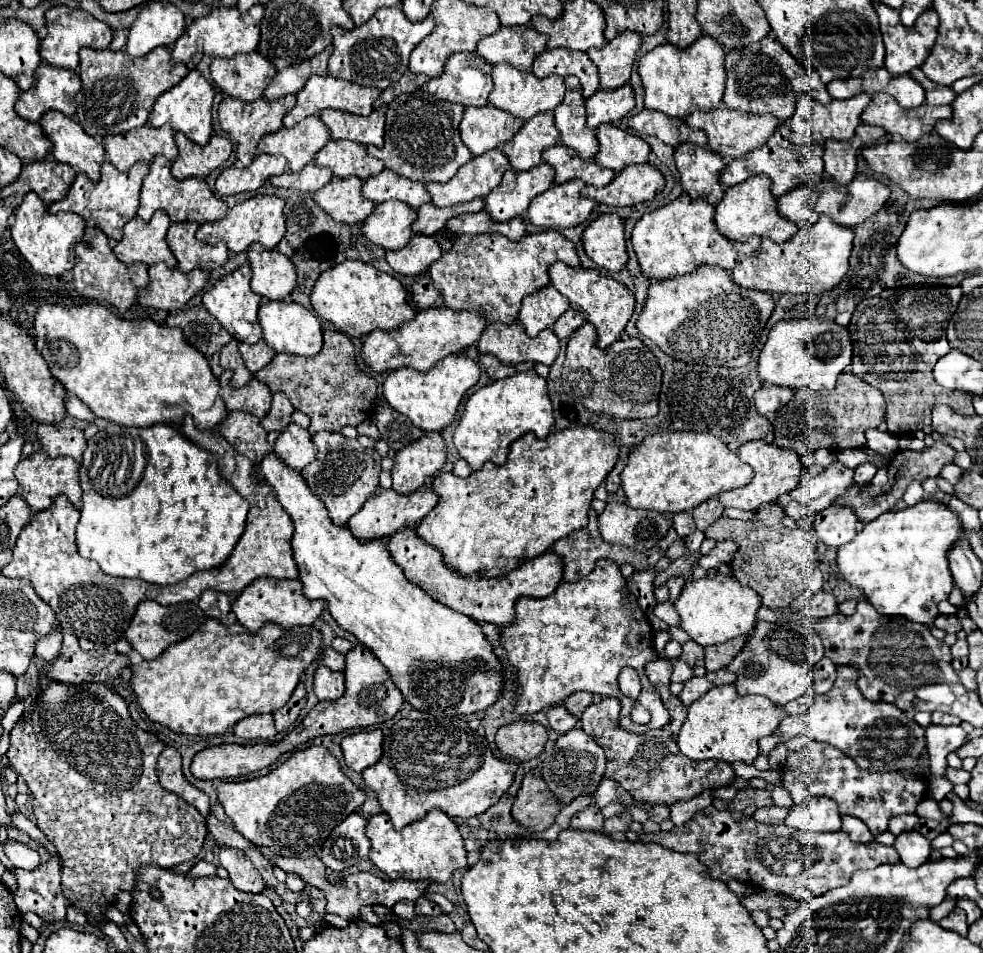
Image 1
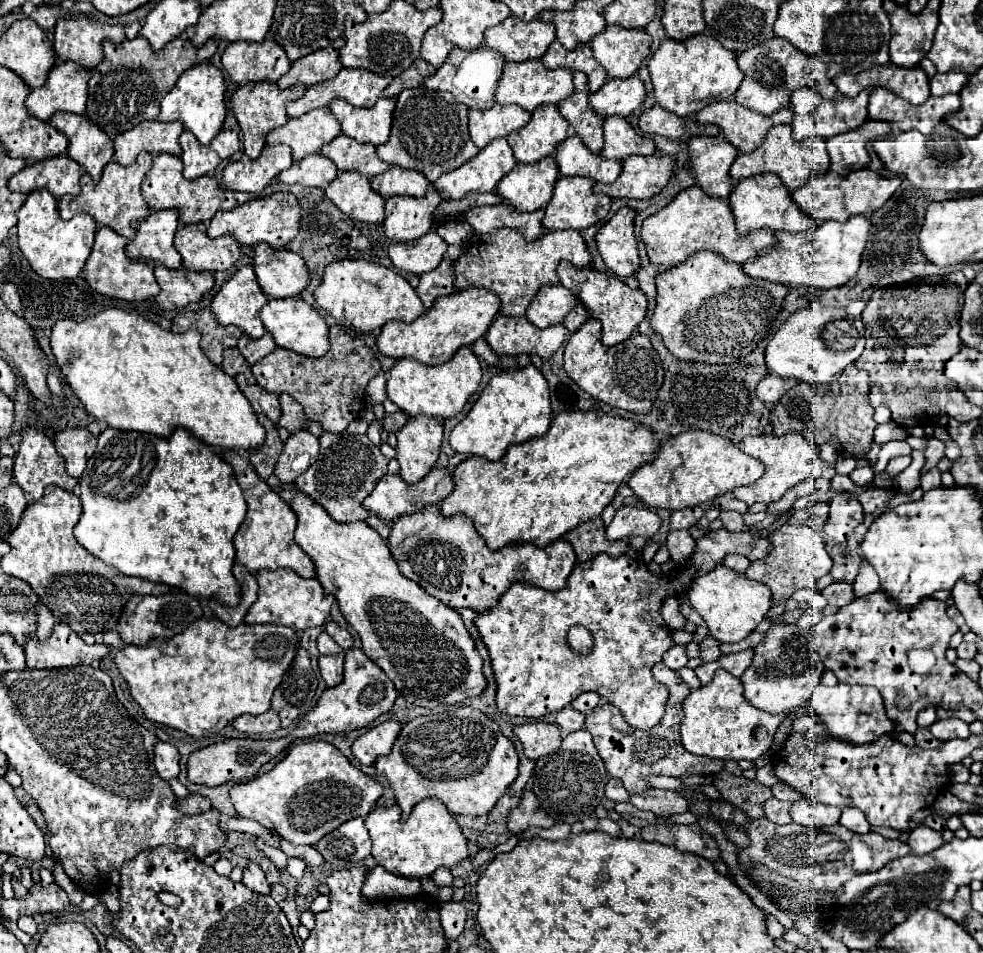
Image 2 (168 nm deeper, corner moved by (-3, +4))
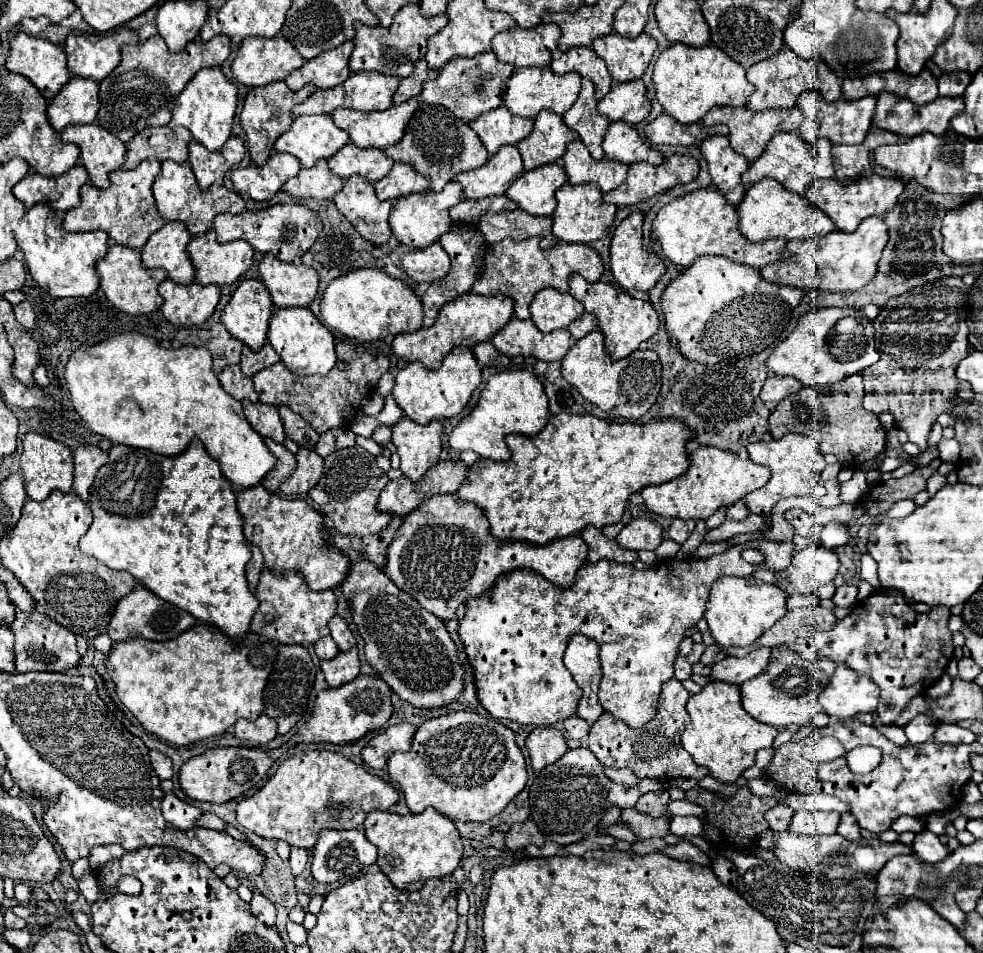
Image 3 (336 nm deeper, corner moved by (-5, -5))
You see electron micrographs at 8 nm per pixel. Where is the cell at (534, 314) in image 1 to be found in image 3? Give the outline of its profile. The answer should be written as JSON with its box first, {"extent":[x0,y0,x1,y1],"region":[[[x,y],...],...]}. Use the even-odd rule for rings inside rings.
{"extent":[529,289,585,333],"region":[[[541,289],[533,297],[529,311],[533,323],[539,327],[539,331],[545,333],[567,327],[571,321],[585,313],[583,303],[579,303],[573,295],[561,293],[557,289]]]}

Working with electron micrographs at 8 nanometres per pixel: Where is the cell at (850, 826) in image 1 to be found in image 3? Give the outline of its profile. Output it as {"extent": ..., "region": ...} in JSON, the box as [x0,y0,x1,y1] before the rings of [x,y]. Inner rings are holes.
{"extent":[837,813,861,839],"region":[[[843,813],[843,815],[841,815],[841,823],[839,823],[839,827],[837,827],[837,833],[839,833],[841,837],[845,837],[845,839],[861,839],[859,831],[861,831],[861,827],[859,827],[855,815]]]}

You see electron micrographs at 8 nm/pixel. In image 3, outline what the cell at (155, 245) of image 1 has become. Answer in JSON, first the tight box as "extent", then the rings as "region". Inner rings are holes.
{"extent":[141,221,195,285],"region":[[[179,221],[165,223],[155,231],[147,245],[141,249],[143,267],[161,267],[179,285],[189,285],[195,281],[195,267],[187,255],[187,245],[193,237]]]}

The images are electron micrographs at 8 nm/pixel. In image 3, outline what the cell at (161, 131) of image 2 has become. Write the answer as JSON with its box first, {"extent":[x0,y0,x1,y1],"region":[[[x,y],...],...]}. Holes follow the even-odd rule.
{"extent":[123,127,191,169],"region":[[[147,127],[127,143],[123,169],[135,169],[147,157],[185,163],[189,157],[187,145],[191,139],[191,131],[185,127]]]}

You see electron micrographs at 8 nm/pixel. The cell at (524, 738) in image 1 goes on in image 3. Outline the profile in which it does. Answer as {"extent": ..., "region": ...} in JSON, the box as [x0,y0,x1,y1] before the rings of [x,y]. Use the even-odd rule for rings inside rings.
{"extent":[527,727,569,771],"region":[[[541,727],[541,729],[535,729],[527,737],[527,749],[531,755],[533,769],[539,771],[539,769],[555,763],[557,759],[561,759],[569,747],[567,747],[563,731],[559,731],[555,727]]]}

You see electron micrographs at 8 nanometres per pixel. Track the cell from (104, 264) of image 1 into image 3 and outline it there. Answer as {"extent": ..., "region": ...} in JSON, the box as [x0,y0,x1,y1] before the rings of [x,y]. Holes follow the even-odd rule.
{"extent":[97,245,165,315],"region":[[[111,245],[107,249],[105,259],[99,261],[97,271],[101,277],[103,293],[121,311],[125,311],[129,315],[147,315],[147,313],[153,313],[155,309],[161,307],[161,295],[157,293],[157,287],[165,277],[161,277],[161,271],[151,271],[151,269],[143,267],[139,249]]]}

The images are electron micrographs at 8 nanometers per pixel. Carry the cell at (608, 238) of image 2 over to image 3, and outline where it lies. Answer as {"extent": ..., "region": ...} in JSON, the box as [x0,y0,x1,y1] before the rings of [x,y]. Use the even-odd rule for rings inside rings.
{"extent":[609,211,665,293],"region":[[[635,211],[621,221],[621,225],[613,233],[609,253],[611,253],[611,261],[609,261],[611,273],[617,279],[617,283],[629,293],[649,291],[659,281],[659,277],[665,273],[665,265],[659,259],[659,255],[643,247],[643,213],[641,211]]]}

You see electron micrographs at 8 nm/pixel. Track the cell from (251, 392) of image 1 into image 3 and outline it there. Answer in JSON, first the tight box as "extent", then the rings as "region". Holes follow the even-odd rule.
{"extent":[243,401,285,443],"region":[[[243,401],[243,409],[245,409],[245,417],[251,423],[251,427],[261,435],[261,437],[269,437],[275,443],[283,443],[285,441],[285,433],[283,433],[283,423],[279,419],[277,407],[273,405],[263,405],[263,403],[251,403],[251,401]]]}

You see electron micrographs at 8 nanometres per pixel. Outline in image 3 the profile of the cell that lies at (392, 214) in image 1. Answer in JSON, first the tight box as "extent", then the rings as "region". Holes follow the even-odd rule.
{"extent":[389,181,463,249],"region":[[[449,181],[441,191],[423,191],[423,193],[411,193],[407,197],[399,197],[389,215],[389,225],[397,241],[415,249],[423,249],[439,241],[439,237],[451,229],[449,209],[461,203],[461,193],[463,193],[461,185],[457,181]]]}

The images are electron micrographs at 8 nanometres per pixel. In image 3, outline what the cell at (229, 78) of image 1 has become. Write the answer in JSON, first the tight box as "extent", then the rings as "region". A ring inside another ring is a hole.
{"extent":[231,35,305,87],"region":[[[283,35],[247,37],[247,39],[243,39],[243,43],[239,47],[231,69],[233,69],[233,75],[239,83],[243,83],[247,87],[259,87],[259,85],[287,79],[291,75],[291,71],[295,71],[303,63],[305,63],[305,59],[295,51],[295,47],[291,43],[287,43],[287,39]]]}

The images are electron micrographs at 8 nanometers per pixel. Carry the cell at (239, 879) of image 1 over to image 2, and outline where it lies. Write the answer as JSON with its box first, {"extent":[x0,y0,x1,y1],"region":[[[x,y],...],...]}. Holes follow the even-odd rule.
{"extent":[241,862,269,892],"region":[[[249,862],[245,868],[243,868],[243,880],[241,880],[247,888],[255,890],[255,892],[269,892],[269,884],[267,884],[267,878],[265,878],[265,872],[261,870],[261,866],[257,862]]]}

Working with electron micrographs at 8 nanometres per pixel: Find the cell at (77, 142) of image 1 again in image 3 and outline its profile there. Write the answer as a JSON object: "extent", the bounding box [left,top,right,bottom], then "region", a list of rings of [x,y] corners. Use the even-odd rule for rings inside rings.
{"extent":[61,125,127,189],"region":[[[69,125],[63,129],[61,139],[79,145],[79,163],[87,169],[91,183],[99,189],[107,189],[109,173],[123,165],[127,145],[99,125]]]}

